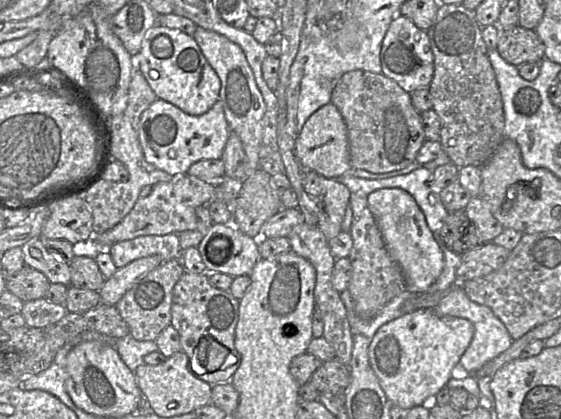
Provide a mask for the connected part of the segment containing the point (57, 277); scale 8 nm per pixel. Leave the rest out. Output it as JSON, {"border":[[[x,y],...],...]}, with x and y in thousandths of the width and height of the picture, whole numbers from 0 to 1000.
{"border":[[[59,568],[39,589],[45,632],[75,649],[91,675],[127,680],[125,628],[105,621],[77,582],[77,568]]]}

